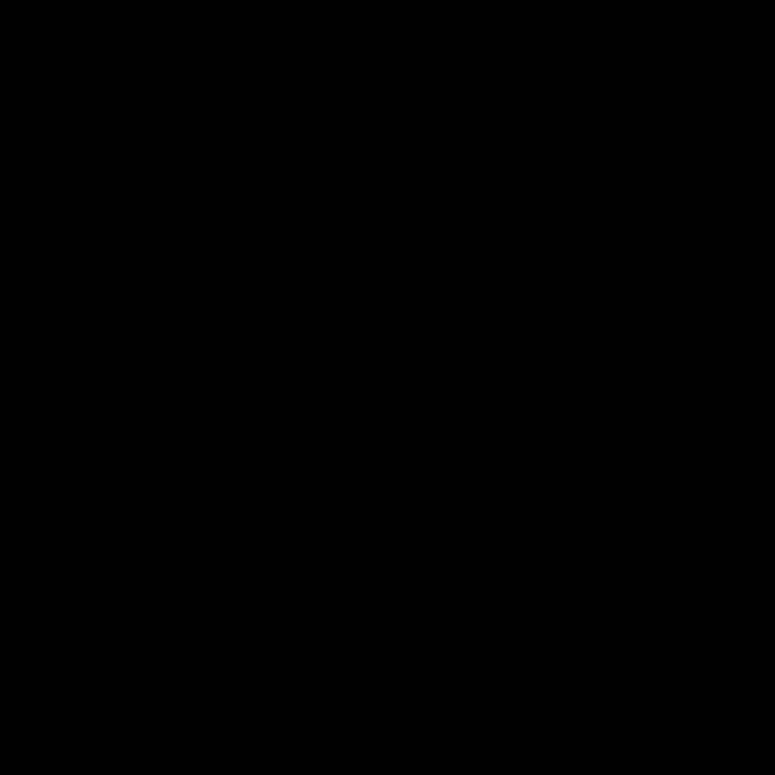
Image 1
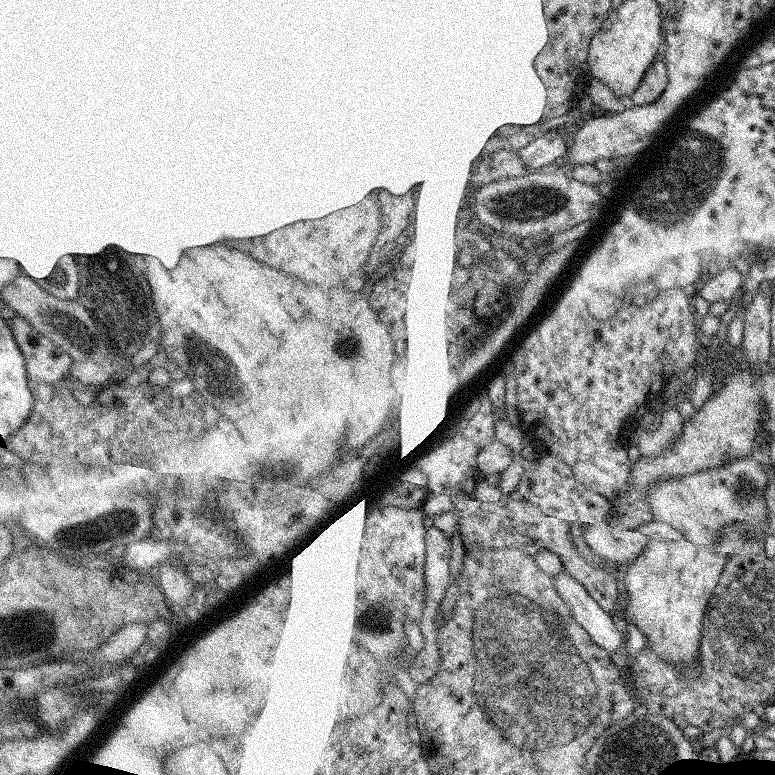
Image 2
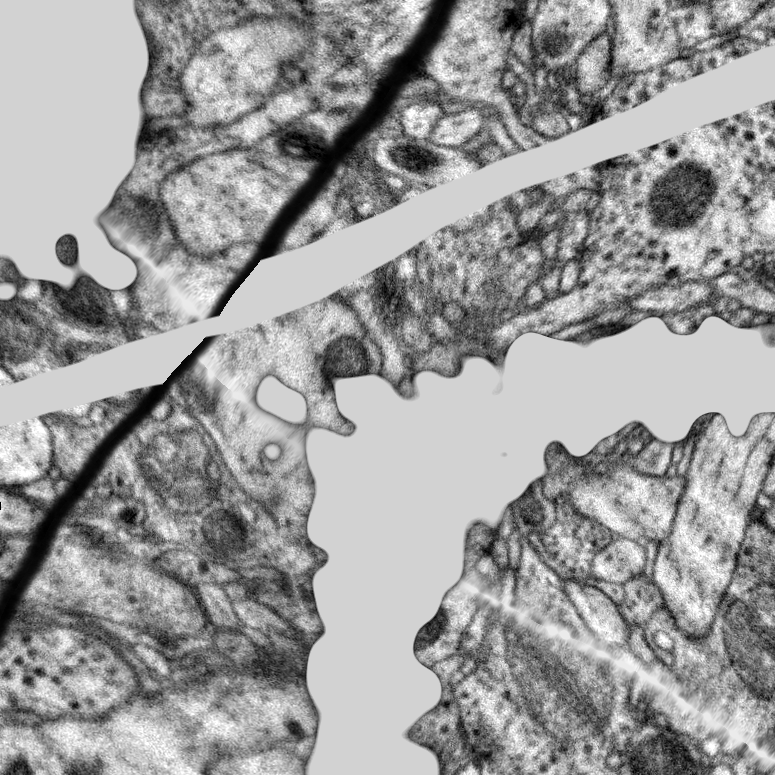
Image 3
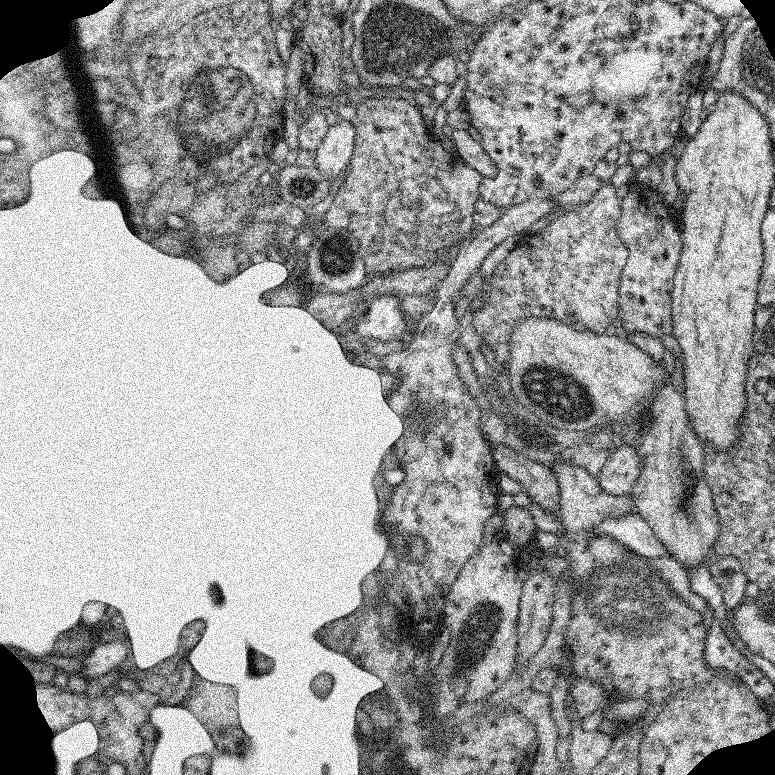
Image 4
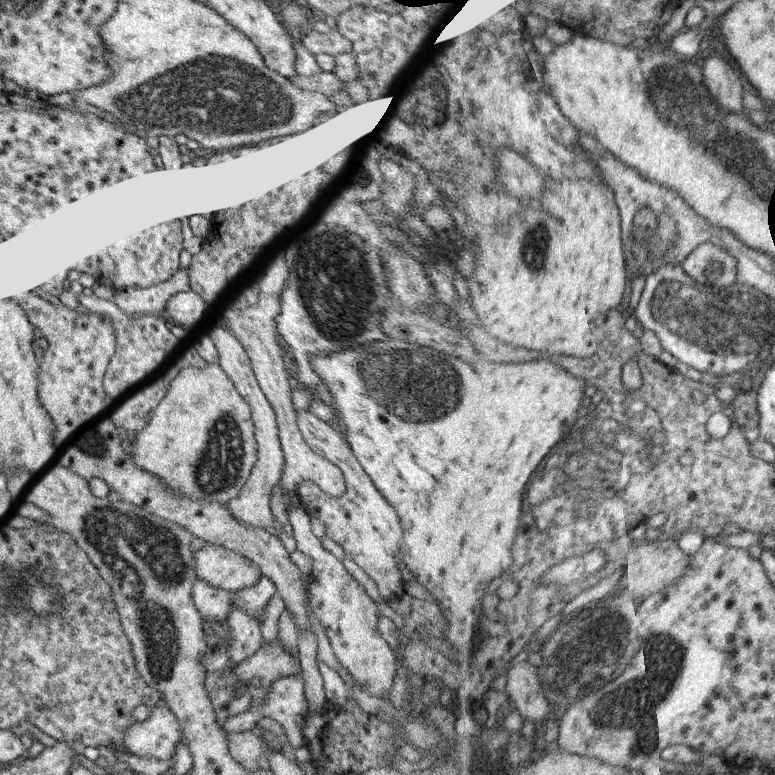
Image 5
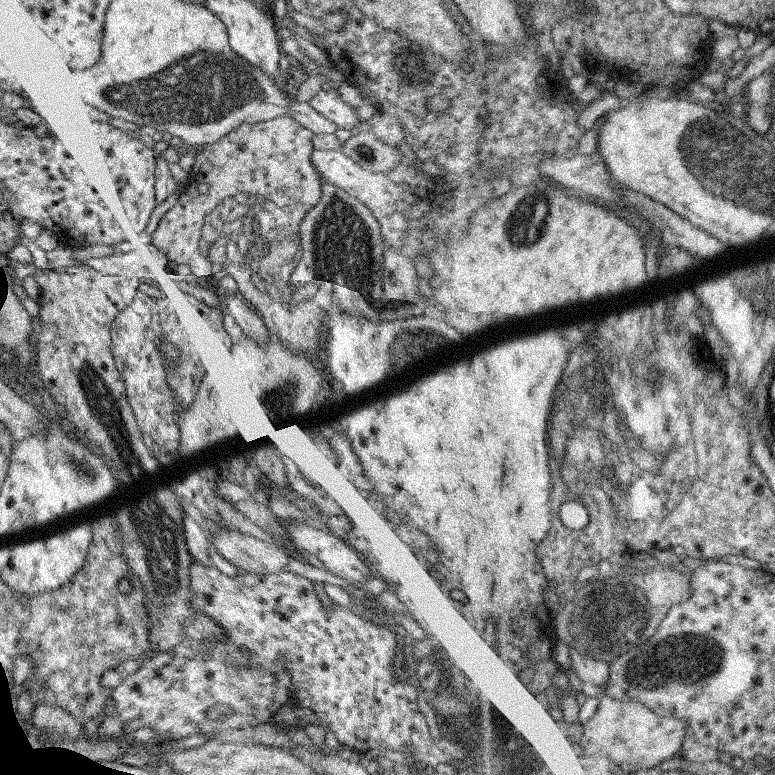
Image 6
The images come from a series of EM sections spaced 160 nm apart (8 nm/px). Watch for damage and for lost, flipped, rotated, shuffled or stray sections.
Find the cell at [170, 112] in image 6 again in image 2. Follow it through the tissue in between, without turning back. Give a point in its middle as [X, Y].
[617, 61]

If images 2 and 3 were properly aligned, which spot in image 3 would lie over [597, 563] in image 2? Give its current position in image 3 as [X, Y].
[622, 587]

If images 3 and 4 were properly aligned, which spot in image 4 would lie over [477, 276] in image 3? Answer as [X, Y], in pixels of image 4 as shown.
[407, 228]

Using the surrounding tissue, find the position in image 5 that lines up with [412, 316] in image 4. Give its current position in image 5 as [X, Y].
[296, 354]

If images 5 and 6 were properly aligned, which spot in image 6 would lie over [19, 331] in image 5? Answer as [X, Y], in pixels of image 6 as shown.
[19, 300]

